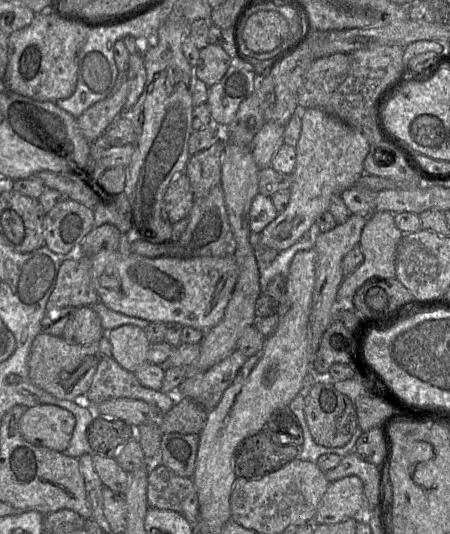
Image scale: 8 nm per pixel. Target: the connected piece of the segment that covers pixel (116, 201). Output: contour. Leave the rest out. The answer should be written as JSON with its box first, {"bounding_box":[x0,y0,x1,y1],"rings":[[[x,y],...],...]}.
{"bounding_box":[93,191,133,234],"rings":[[[126,191],[100,202],[93,209],[94,225],[98,228],[104,224],[115,226],[121,234],[126,234],[133,227],[132,206]]]}

